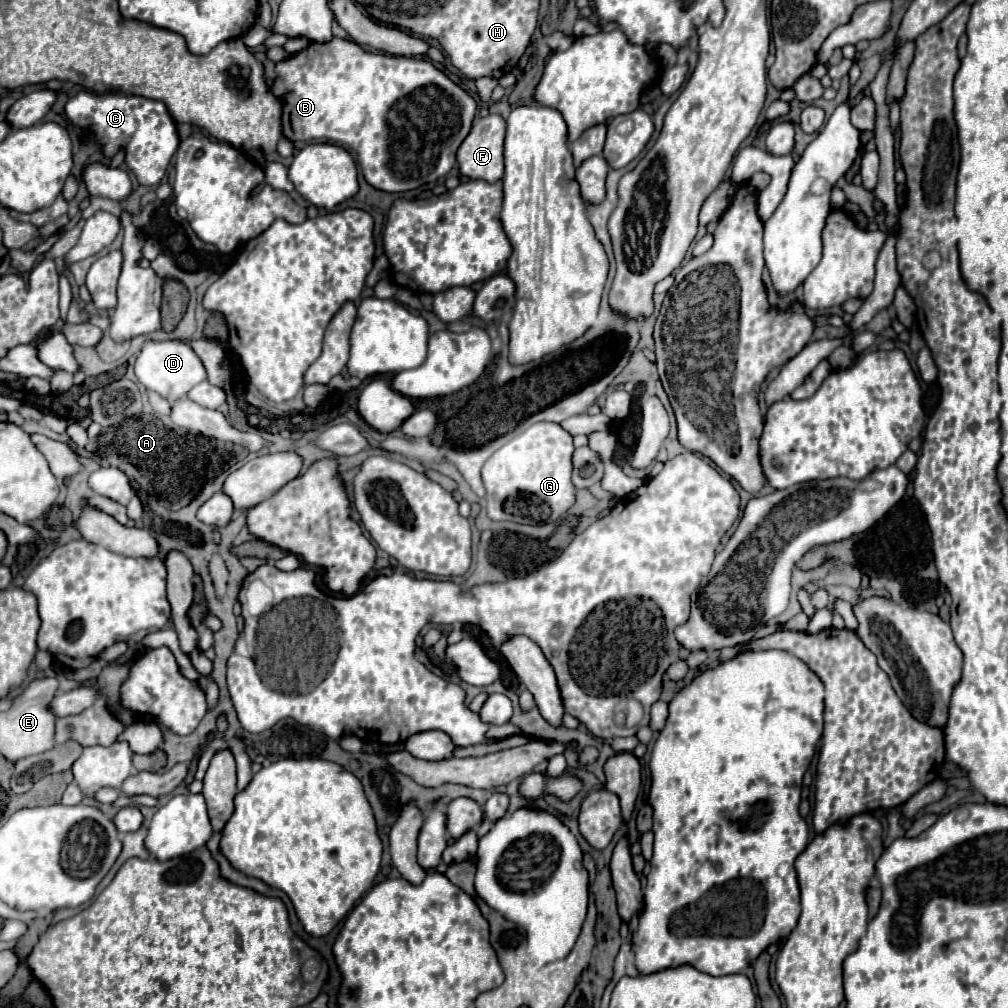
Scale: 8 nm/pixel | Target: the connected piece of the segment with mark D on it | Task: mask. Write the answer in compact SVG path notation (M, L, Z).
M146 340L142 344L142 350L136 358L136 378L150 390L158 392L166 400L174 402L188 394L192 386L202 382L206 378L206 370L192 350L192 346L184 340Z

